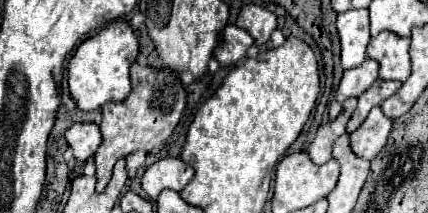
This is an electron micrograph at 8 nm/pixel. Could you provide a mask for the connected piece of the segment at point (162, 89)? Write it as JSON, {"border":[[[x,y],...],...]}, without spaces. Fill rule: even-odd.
{"border":[[[131,67],[131,95],[121,103],[105,103],[103,109],[103,121],[101,121],[101,133],[103,143],[95,153],[95,165],[97,165],[97,193],[101,193],[109,179],[113,165],[135,151],[153,153],[153,149],[173,135],[183,109],[185,109],[185,89],[179,81],[179,77],[171,71],[163,69],[151,69],[151,67]],[[153,81],[153,99],[151,99],[151,83]]]}

